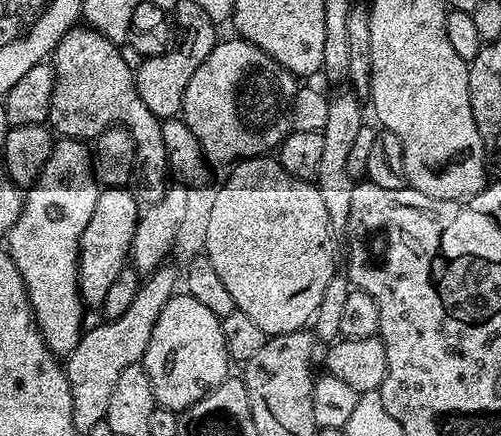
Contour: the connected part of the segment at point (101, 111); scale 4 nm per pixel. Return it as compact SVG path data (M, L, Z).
M78 24L73 29L68 30L63 36L61 43L53 49L51 55L51 65L53 68L53 85L49 91L49 121L48 125L61 138L79 138L82 140L96 139L97 135L110 126L123 126L131 136L136 152L136 168L134 177L142 180L145 187L139 190L140 195L148 201L156 201L164 194L167 185L165 172L168 173L169 161L166 148L163 144L163 136L160 132L162 119L157 118L139 100L137 91L137 80L135 70L128 66L121 55L121 47L108 40L107 36L88 24Z

